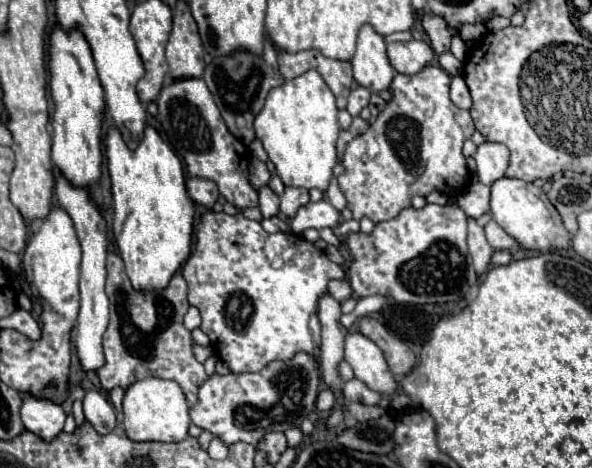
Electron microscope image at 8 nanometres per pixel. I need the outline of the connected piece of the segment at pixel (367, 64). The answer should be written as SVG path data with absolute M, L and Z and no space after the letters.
M365 25L359 31L357 51L351 59L351 67L357 85L367 87L371 93L389 91L395 71L387 59L383 37L371 25Z

